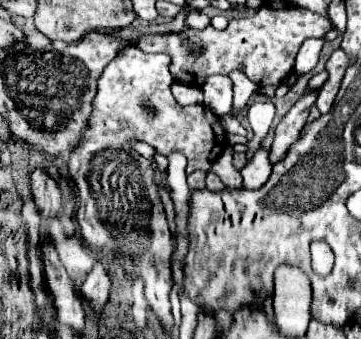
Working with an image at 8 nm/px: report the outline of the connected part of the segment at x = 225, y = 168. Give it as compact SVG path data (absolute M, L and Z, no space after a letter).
M225 147L225 151L215 159L211 173L215 173L227 189L241 189L241 173L233 167L233 147Z

